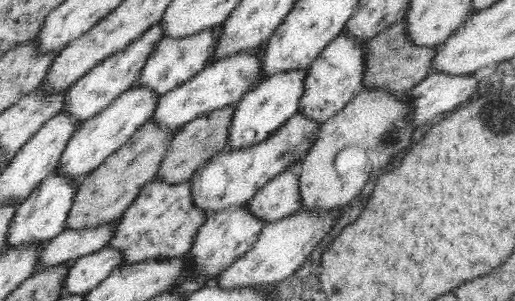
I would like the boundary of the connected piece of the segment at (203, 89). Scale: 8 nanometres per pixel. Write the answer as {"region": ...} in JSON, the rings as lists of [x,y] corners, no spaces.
{"region":[[[264,46],[245,51],[236,56],[228,56],[218,63],[204,67],[196,76],[184,81],[179,87],[169,90],[157,98],[156,110],[151,123],[163,130],[177,131],[182,125],[200,118],[205,113],[221,110],[236,104],[244,93],[251,91],[262,82],[259,70],[259,54]]]}

